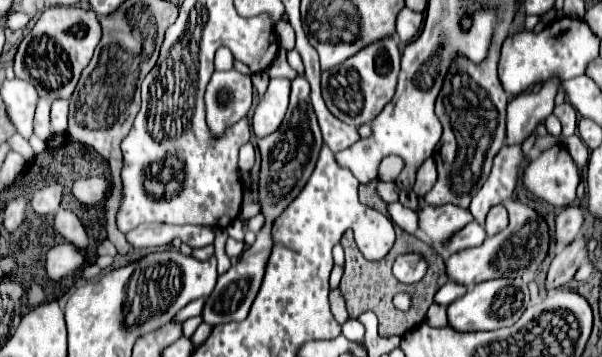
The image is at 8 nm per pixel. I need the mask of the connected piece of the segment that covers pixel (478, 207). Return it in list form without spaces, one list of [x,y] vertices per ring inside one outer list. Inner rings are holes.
[[[516,145],[514,149],[502,147],[498,151],[498,155],[494,157],[490,177],[470,203],[470,213],[476,223],[484,225],[488,209],[512,197],[512,191],[520,181],[522,165],[524,165],[524,155],[520,151],[520,145]]]

